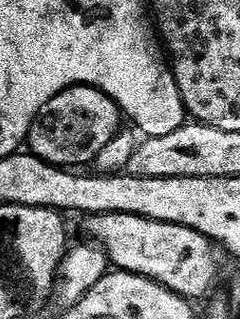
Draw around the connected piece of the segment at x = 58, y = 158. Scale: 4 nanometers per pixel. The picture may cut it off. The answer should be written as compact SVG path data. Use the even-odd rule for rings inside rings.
M76 85L74 89L66 89L64 93L58 93L52 101L45 103L31 128L29 149L36 157L49 162L50 165L83 167L86 166L83 165L86 161L93 160L114 139L115 132L119 129L119 121L121 122L121 110L110 97L90 85Z

